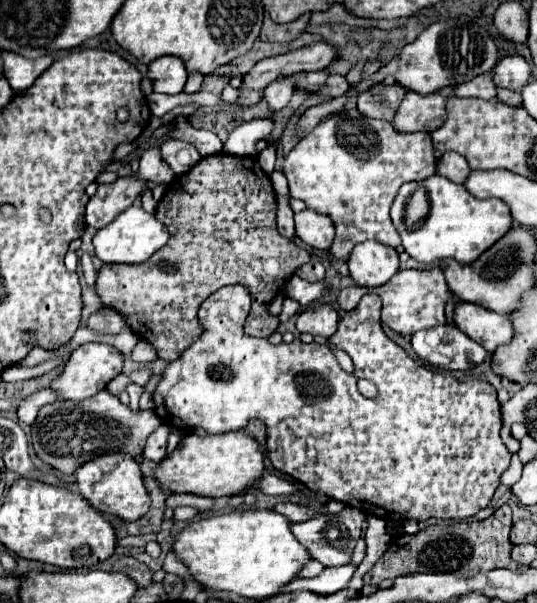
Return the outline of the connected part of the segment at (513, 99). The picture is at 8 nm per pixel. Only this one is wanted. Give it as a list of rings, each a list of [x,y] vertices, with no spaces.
[[[497,88],[497,98],[509,106],[521,106],[521,94],[505,88]]]

